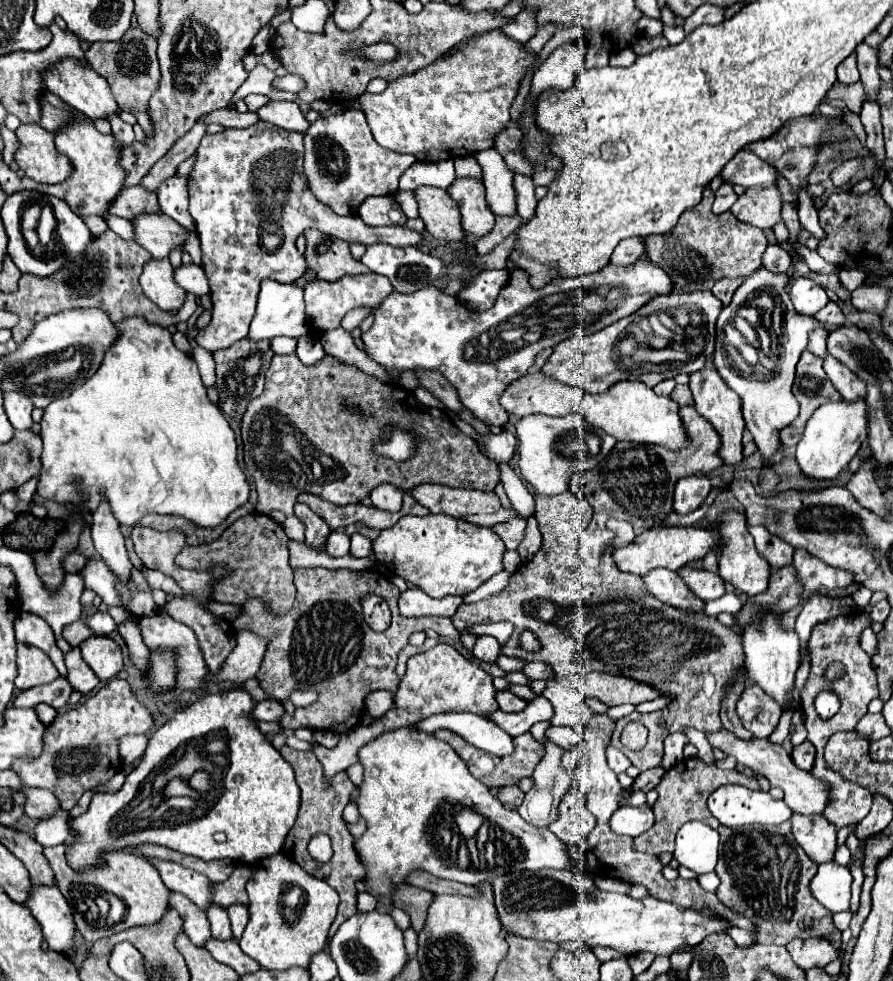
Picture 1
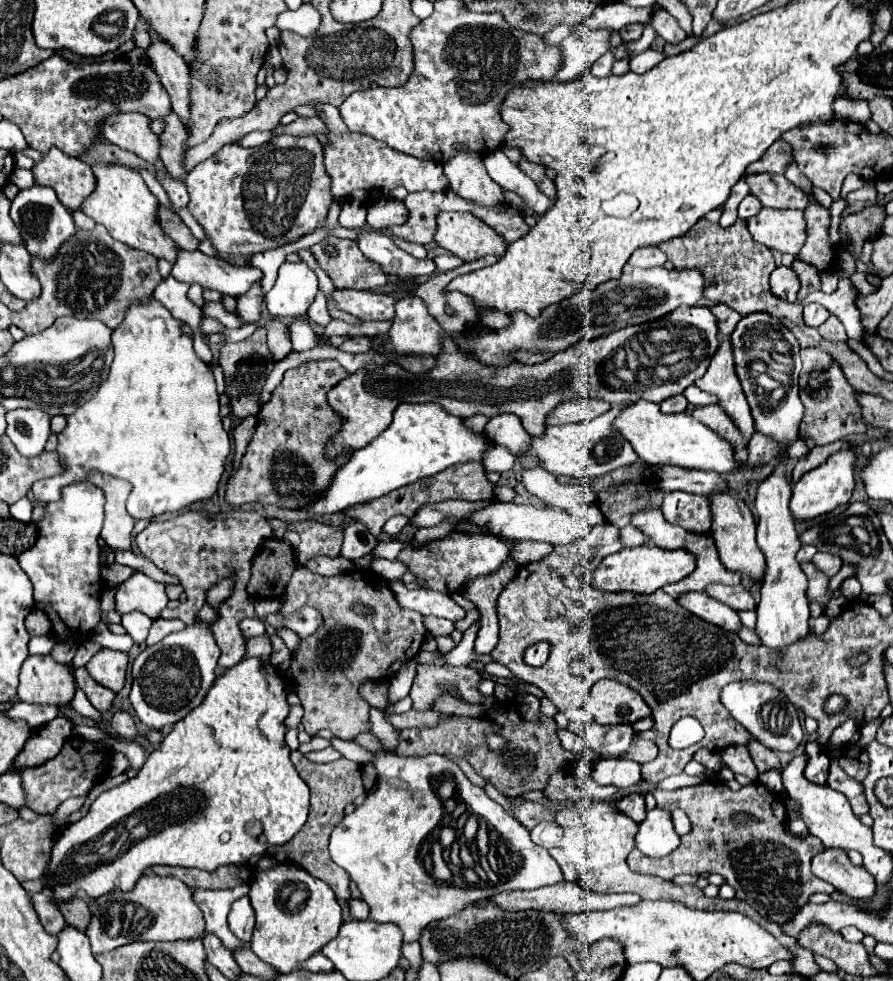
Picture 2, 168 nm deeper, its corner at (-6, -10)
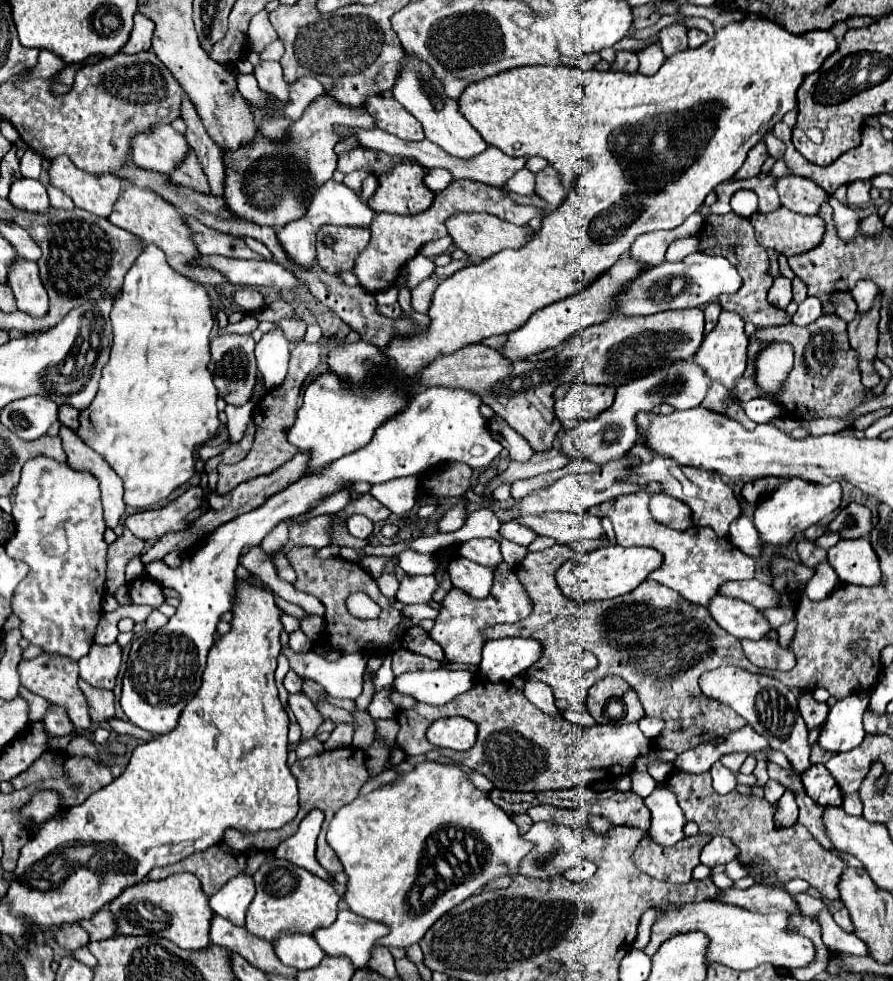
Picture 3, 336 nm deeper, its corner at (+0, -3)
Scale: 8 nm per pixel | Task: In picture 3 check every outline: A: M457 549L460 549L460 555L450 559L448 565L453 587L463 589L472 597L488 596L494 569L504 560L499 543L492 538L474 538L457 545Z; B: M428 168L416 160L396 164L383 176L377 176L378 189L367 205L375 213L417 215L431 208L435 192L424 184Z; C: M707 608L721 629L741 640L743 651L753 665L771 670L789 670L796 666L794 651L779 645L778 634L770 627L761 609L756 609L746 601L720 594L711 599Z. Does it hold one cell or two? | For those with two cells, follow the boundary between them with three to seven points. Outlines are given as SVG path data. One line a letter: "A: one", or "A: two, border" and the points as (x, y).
A: two, border (457, 558), (476, 561), (481, 565), (494, 568)
B: one
C: two, border (772, 629), (768, 634), (757, 640), (741, 640)

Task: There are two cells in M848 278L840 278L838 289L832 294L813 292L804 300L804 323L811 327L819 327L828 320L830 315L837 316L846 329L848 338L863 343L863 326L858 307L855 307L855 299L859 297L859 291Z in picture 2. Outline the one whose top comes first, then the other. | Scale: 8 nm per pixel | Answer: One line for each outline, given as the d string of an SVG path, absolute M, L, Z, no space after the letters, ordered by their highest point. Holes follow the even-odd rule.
M840 278L838 289L832 294L824 292L813 292L804 300L802 305L809 303L822 304L824 308L829 310L831 315L837 316L842 321L844 329L846 329L848 338L863 343L863 326L859 315L858 307L855 307L855 299L859 297L859 291L848 278Z
M809 303L803 305L803 319L804 323L811 327L819 327L828 320L831 315L829 310L824 308L822 304Z

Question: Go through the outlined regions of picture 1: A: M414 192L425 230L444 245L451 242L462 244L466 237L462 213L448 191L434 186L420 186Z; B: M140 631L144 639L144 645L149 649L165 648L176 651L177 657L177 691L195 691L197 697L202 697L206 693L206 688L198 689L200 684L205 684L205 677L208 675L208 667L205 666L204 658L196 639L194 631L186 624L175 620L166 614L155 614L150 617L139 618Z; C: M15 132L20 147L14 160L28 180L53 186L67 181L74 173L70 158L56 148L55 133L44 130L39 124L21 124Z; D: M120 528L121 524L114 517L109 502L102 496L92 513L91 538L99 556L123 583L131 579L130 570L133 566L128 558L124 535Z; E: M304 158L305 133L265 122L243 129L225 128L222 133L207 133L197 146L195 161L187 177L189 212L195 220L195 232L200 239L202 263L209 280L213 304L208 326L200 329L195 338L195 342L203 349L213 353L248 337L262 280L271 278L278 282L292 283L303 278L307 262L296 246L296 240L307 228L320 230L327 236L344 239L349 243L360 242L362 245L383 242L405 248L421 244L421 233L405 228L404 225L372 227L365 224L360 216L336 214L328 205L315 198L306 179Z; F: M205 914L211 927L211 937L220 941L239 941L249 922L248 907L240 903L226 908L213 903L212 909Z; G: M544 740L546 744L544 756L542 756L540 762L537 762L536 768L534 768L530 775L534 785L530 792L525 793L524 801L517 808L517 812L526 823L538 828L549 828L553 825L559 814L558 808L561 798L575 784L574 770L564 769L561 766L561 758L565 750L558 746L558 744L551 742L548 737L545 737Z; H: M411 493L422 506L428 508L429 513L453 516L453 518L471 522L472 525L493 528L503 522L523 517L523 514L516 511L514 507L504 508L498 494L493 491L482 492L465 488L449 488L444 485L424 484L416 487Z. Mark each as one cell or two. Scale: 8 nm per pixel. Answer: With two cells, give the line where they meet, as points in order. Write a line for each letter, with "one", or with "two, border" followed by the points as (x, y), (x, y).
A: one
B: one
C: one
D: one
E: one
F: two, border (226, 908), (228, 924), (234, 938)
G: one
H: one

